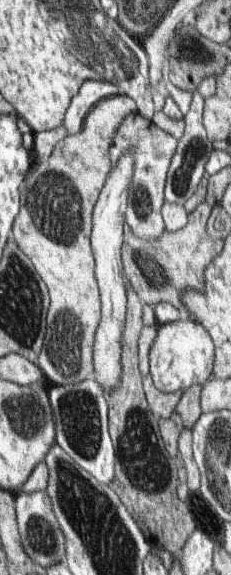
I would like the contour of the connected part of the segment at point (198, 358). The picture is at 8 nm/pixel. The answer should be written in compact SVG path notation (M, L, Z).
M183 318L166 324L159 324L154 343L150 347L149 375L153 384L164 393L184 391L192 385L207 382L213 371L215 346L213 339L202 325Z

